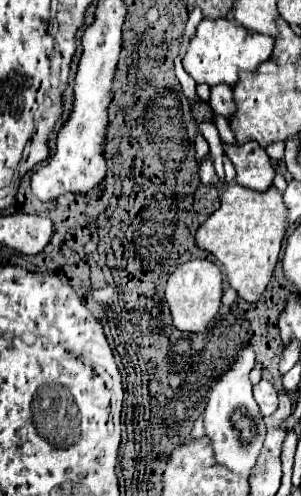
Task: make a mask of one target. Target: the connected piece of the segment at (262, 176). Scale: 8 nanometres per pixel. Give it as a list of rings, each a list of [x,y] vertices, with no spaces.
[[[246,142],[236,146],[224,144],[224,150],[236,168],[236,182],[240,186],[246,186],[258,192],[270,188],[276,170],[270,156],[258,142]]]

